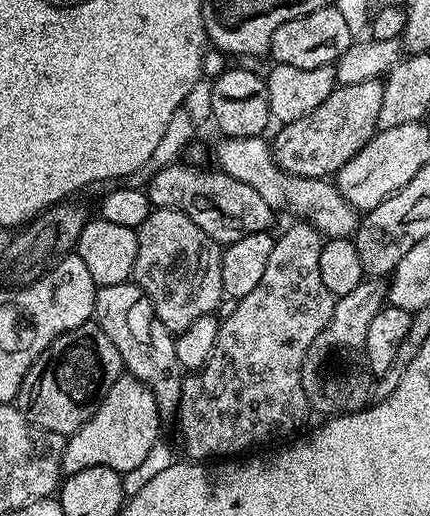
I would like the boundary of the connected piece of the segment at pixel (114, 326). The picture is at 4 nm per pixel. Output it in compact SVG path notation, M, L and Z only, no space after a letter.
M135 281L97 287L94 322L100 326L102 333L106 333L106 337L110 337L114 349L118 349L125 372L152 390L161 420L168 421L171 415L173 418L180 410L180 394L184 384L176 340L173 332L168 331L154 313L154 305L144 290Z

